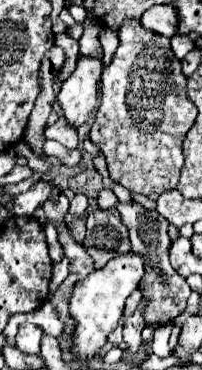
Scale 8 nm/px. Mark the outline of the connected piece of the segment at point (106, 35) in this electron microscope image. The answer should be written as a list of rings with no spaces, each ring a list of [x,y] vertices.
[[[104,27],[99,34],[99,41],[103,48],[103,64],[104,66],[109,65],[112,61],[112,57],[119,45],[119,39],[116,32],[111,29]]]

